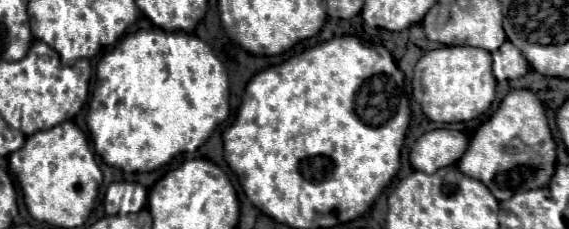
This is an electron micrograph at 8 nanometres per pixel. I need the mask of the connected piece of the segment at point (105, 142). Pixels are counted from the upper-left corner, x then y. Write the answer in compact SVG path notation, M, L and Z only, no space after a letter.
M155 27L148 30L139 30L127 35L127 37L123 37L107 55L103 55L103 59L97 65L97 87L93 91L93 99L91 99L91 105L89 105L87 127L91 131L95 151L103 157L103 161L107 165L119 167L125 173L143 173L143 171L155 171L155 169L167 165L179 153L197 151L211 137L215 127L227 119L227 115L229 115L229 79L227 79L223 63L215 57L211 47L205 41L201 41L199 37L195 37L195 35L189 35L189 33L165 33L165 31Z

